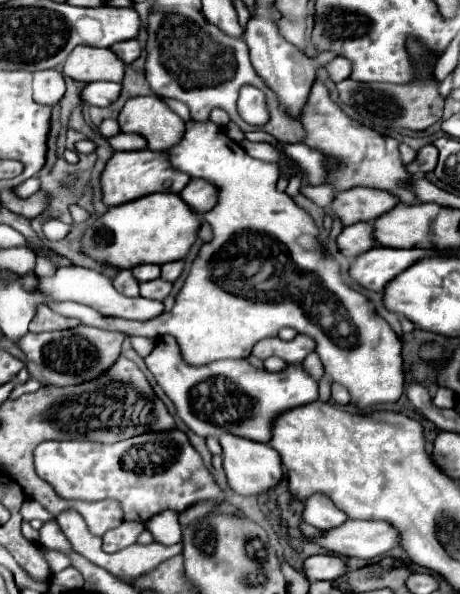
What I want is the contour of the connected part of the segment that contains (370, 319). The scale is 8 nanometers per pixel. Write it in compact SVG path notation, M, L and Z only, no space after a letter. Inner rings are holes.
M212 121L186 123L184 139L168 151L172 167L188 173L192 179L202 177L214 183L220 189L218 205L204 215L214 231L214 239L202 247L198 257L192 263L192 269L186 277L182 291L176 297L176 305L172 311L162 313L158 319L142 321L126 321L118 317L104 317L92 307L80 303L54 303L50 305L54 311L66 317L76 317L84 325L86 321L102 321L102 323L88 323L92 327L102 327L108 331L122 331L126 335L142 335L142 337L160 337L164 333L176 337L184 359L190 365L206 365L218 359L242 359L248 357L252 347L266 337L276 337L282 327L292 327L302 335L308 335L316 341L316 353L324 365L326 375L342 383L350 395L350 405L358 411L374 409L376 405L398 401L404 393L404 369L402 369L402 341L390 329L390 325L376 313L374 303L366 299L356 289L348 287L342 281L340 265L334 261L324 245L320 243L320 231L314 219L300 209L292 197L280 193L276 189L278 181L278 167L274 163L262 163L246 155L246 151L228 139L222 127ZM272 279L272 285L260 285L258 281Z

